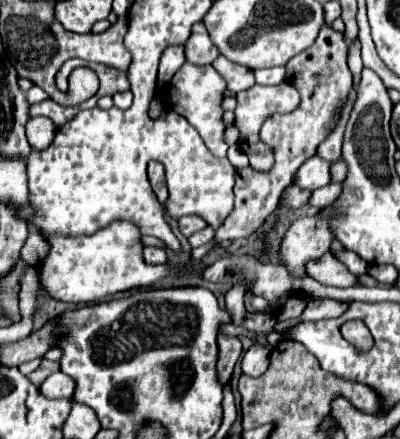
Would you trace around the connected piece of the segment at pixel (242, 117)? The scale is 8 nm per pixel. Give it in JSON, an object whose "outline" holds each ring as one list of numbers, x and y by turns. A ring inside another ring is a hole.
{"outline":[[255,84,253,88,239,92,237,94,237,108,235,108,235,124,241,130,241,150,249,156,251,168,257,172,269,172,273,168,273,148,269,148,267,144,263,144,263,140,259,138,259,128,263,124,263,120,273,114,285,114,285,112,293,112,293,108,297,108,297,104,301,102,297,88,293,88,293,84,277,84,277,86,259,86]]}

